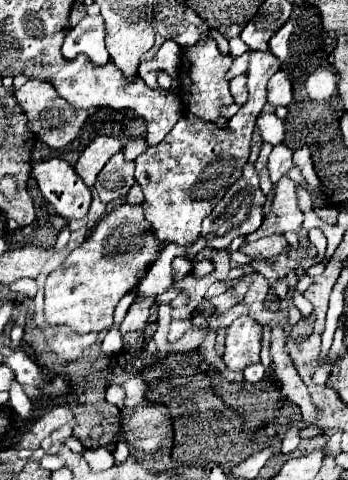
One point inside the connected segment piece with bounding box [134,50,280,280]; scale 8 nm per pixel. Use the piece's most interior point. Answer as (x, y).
(183, 177)

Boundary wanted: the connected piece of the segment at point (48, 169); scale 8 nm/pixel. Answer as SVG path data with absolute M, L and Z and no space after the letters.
M52 158L34 164L32 178L36 178L40 192L62 218L72 220L86 216L92 194L66 160Z

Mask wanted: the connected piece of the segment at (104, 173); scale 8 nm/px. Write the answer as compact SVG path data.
M118 152L100 170L94 190L104 204L110 204L122 200L132 184L134 184L134 162L124 160L124 156Z

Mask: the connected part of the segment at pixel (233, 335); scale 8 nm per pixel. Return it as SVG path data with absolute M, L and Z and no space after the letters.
M250 316L234 320L226 328L222 360L226 368L234 372L244 372L248 364L260 362L260 324Z

